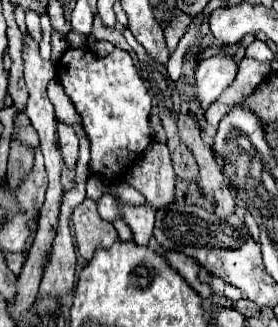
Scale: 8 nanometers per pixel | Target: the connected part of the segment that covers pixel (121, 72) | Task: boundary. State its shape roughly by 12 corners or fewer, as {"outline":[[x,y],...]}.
{"outline":[[68,48],[56,78],[120,180],[152,142],[152,98],[130,54]]}

